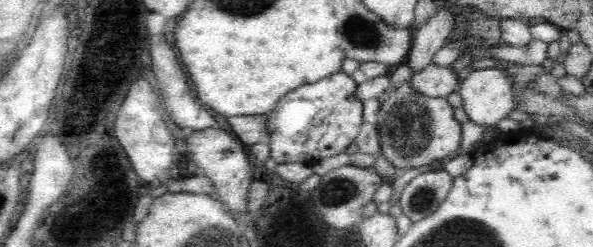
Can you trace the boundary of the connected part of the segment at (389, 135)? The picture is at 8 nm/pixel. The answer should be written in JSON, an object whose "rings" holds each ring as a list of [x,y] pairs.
{"rings":[[[411,81],[402,84],[399,88],[386,93],[378,109],[377,131],[381,138],[381,152],[383,156],[399,171],[430,165],[436,160],[447,157],[450,153],[460,148],[462,125],[453,116],[453,107],[446,98],[429,98],[415,92],[411,88]]]}

